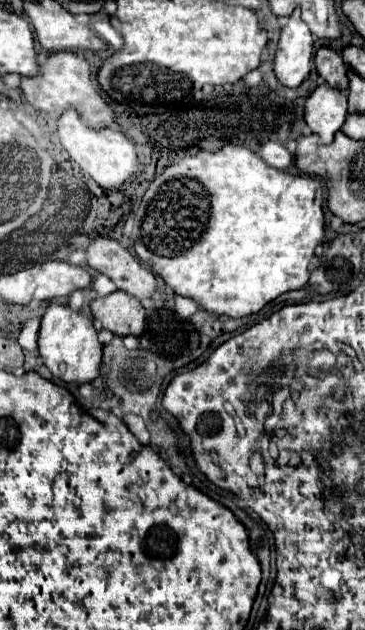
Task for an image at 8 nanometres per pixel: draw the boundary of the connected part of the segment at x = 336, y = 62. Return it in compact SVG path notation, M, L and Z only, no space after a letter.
M318 49L314 55L314 65L318 75L332 87L346 91L348 89L348 77L346 77L346 65L342 61L342 55L334 49Z

